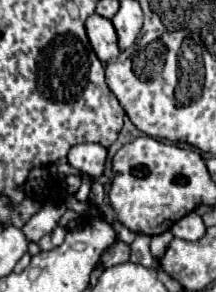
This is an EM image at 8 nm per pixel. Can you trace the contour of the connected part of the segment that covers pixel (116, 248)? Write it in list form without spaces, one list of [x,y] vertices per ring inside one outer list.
[[[116,242],[112,244],[100,258],[100,266],[102,268],[110,268],[110,266],[116,266],[116,264],[124,264],[128,262],[130,258],[130,246],[124,244],[124,242]]]

